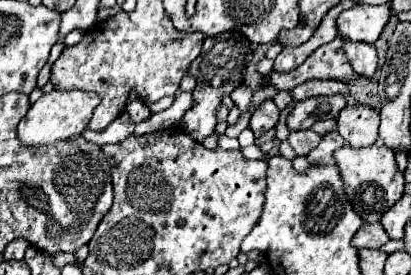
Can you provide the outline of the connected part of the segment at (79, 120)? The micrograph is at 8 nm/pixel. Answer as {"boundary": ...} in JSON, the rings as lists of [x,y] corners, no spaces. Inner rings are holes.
{"boundary":[[[73,89],[73,91],[51,91],[41,95],[27,111],[27,115],[17,125],[17,137],[27,147],[37,145],[53,145],[59,141],[65,141],[69,137],[81,135],[81,131],[89,125],[89,119],[93,115],[93,109],[99,103],[97,93]]]}

